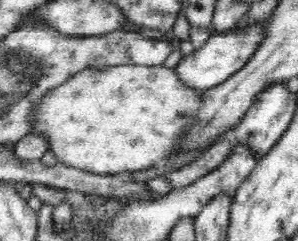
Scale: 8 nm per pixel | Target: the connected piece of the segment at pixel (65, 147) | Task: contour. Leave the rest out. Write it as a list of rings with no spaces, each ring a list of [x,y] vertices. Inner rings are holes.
[[[118,65],[85,69],[36,104],[32,114],[31,132],[48,139],[57,161],[95,174],[127,176],[130,172],[146,170],[165,163],[178,151],[183,129],[193,126],[202,105],[204,91],[186,87],[177,70],[144,65]]]

